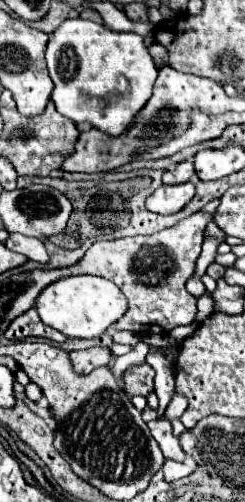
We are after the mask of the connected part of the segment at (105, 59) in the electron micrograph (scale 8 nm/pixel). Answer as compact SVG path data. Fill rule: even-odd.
M66 19L50 35L46 61L54 81L50 99L54 99L56 111L74 123L88 121L108 135L124 133L134 115L148 103L158 77L158 69L140 35L118 33L84 19Z

